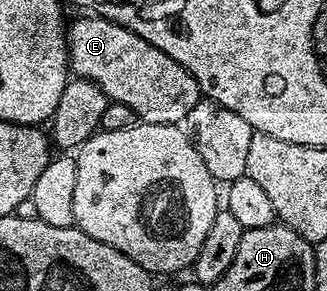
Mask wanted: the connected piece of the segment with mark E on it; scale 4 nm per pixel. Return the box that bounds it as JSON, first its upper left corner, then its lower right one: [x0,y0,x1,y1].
[66,16,201,124]

